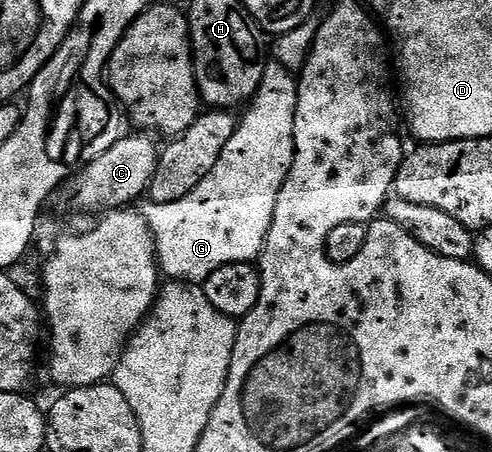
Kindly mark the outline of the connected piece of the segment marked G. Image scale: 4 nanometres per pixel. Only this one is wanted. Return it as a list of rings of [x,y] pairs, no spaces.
[[[275,62],[266,64],[260,86],[247,110],[238,120],[238,128],[228,138],[228,144],[212,166],[211,172],[201,180],[192,194],[184,194],[180,202],[152,203],[143,201],[142,217],[148,222],[157,250],[159,271],[171,281],[179,284],[201,285],[208,274],[229,264],[249,264],[257,261],[266,244],[272,218],[276,214],[276,202],[280,190],[292,170],[294,161],[294,119],[298,105],[298,82],[295,73]]]

